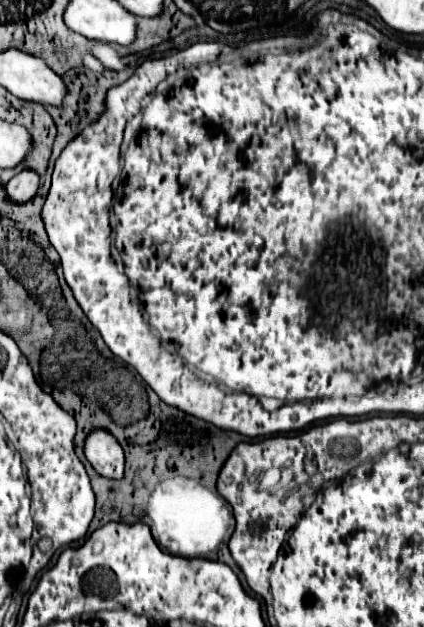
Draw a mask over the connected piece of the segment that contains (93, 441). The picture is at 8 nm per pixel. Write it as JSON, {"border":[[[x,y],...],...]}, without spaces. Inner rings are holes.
{"border":[[[102,427],[92,429],[84,441],[84,455],[100,475],[110,479],[122,479],[124,453],[110,431]]]}

